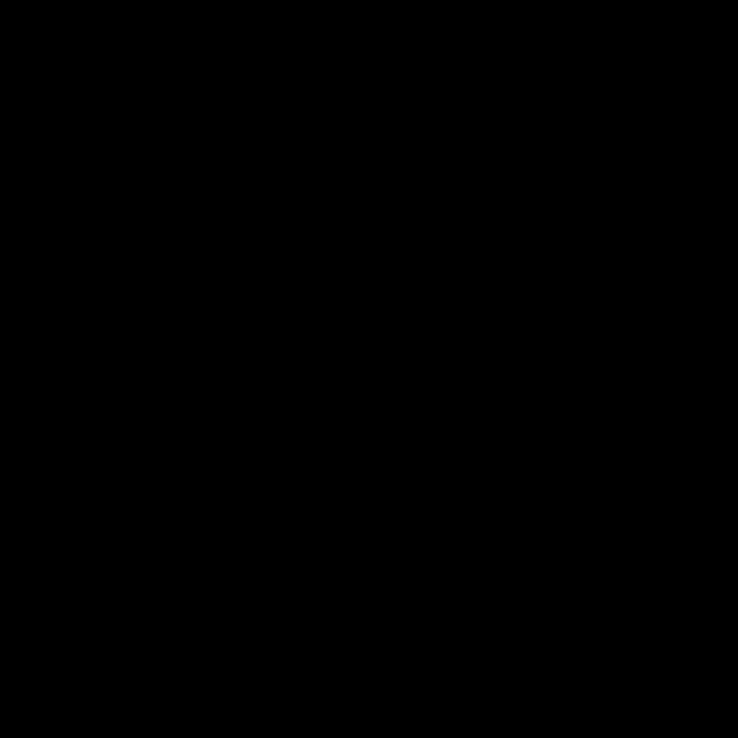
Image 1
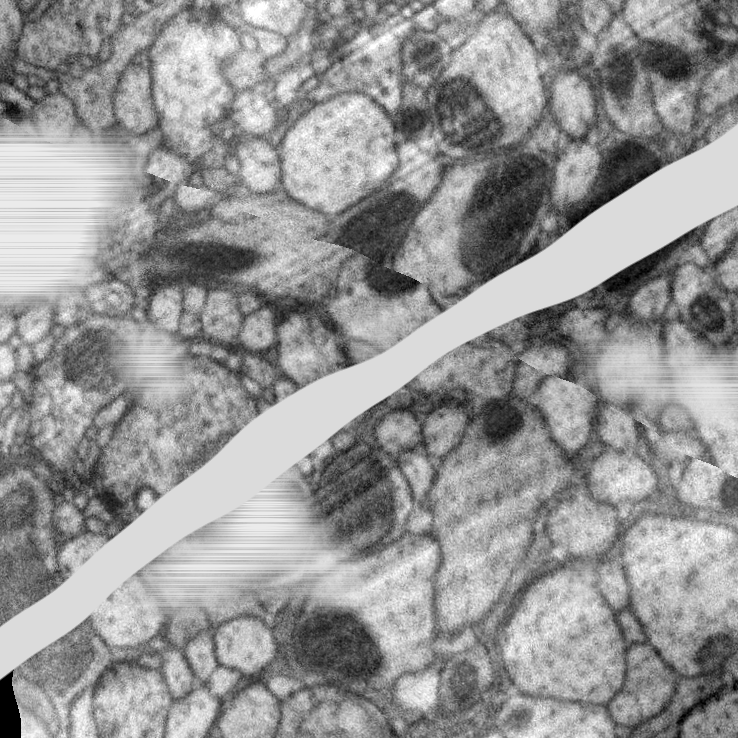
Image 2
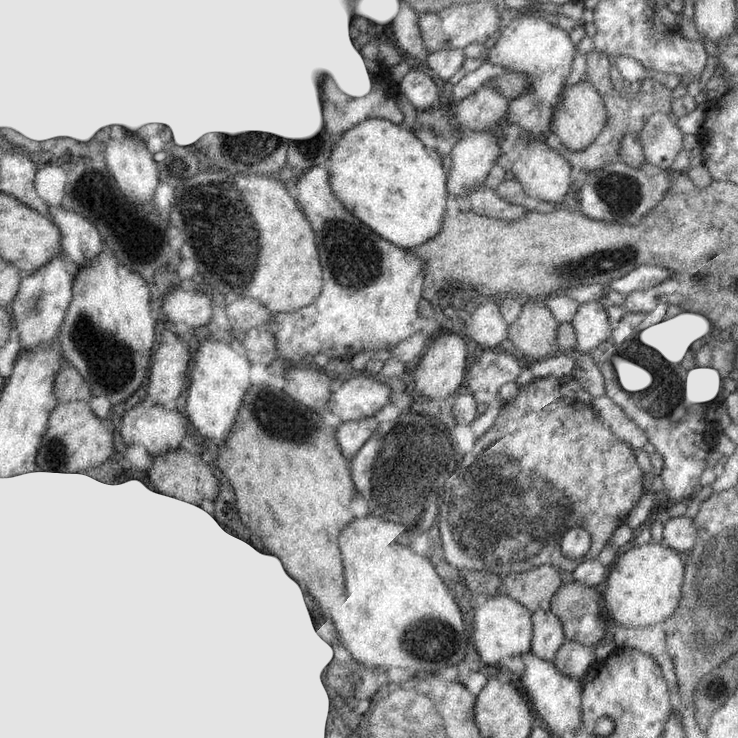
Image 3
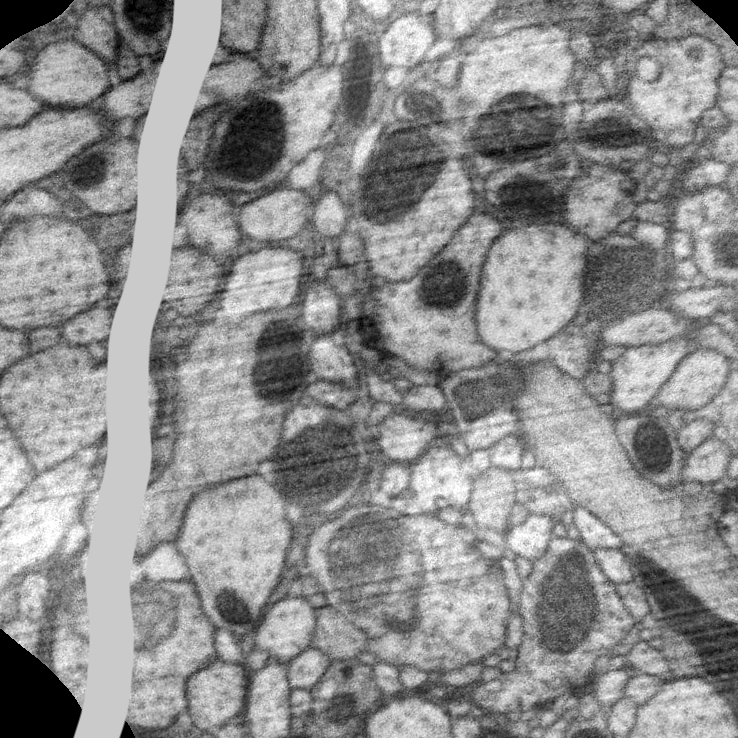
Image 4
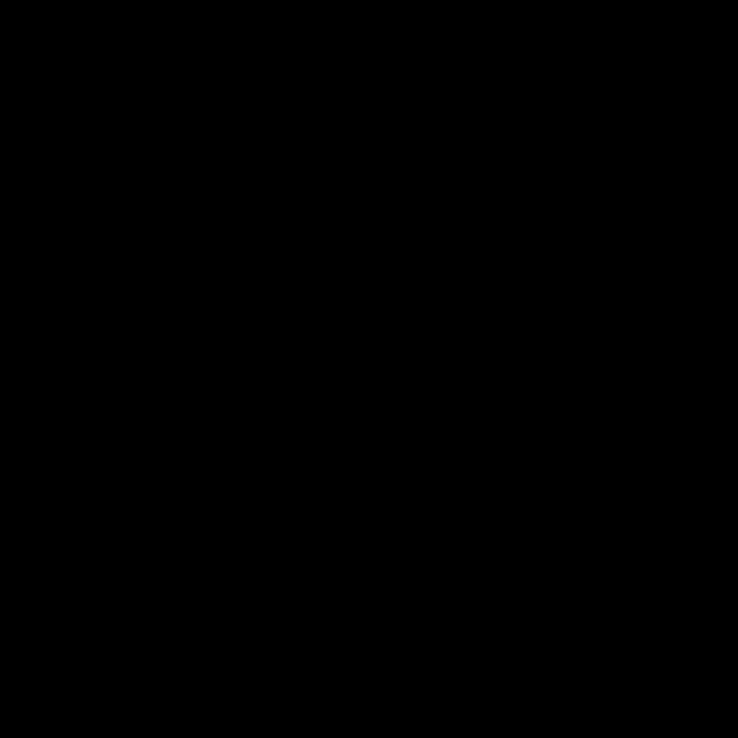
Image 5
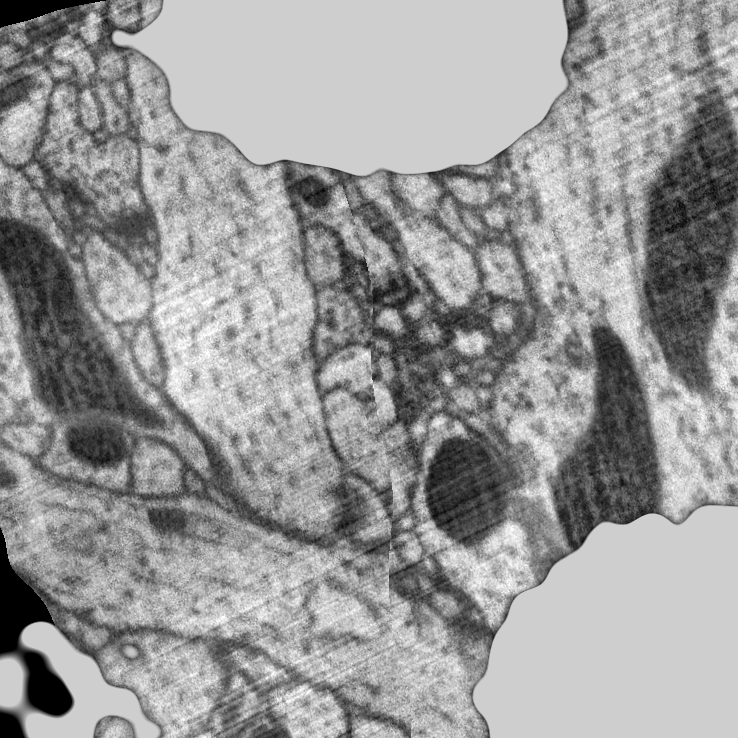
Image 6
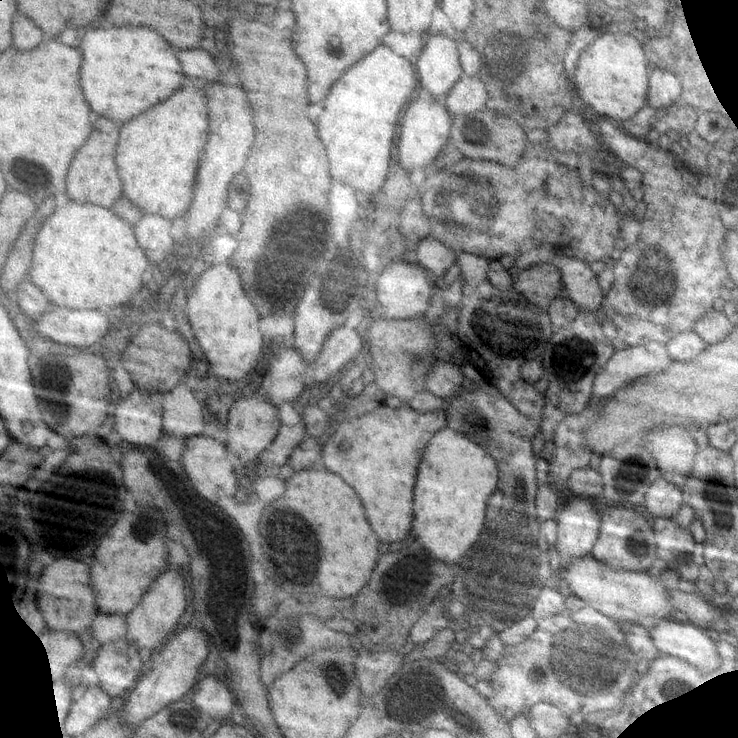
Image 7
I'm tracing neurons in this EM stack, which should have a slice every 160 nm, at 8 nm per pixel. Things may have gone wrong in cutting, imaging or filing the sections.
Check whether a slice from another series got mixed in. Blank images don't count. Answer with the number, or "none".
6

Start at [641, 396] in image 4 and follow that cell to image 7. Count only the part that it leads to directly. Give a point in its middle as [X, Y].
[579, 522]

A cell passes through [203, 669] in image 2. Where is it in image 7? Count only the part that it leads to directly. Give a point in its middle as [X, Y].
[469, 94]

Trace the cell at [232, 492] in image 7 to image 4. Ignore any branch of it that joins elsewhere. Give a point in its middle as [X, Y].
[275, 217]

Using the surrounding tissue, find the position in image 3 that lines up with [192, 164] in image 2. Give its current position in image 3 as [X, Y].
[524, 182]

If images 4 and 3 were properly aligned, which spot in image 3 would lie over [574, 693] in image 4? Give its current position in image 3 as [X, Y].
[723, 427]

